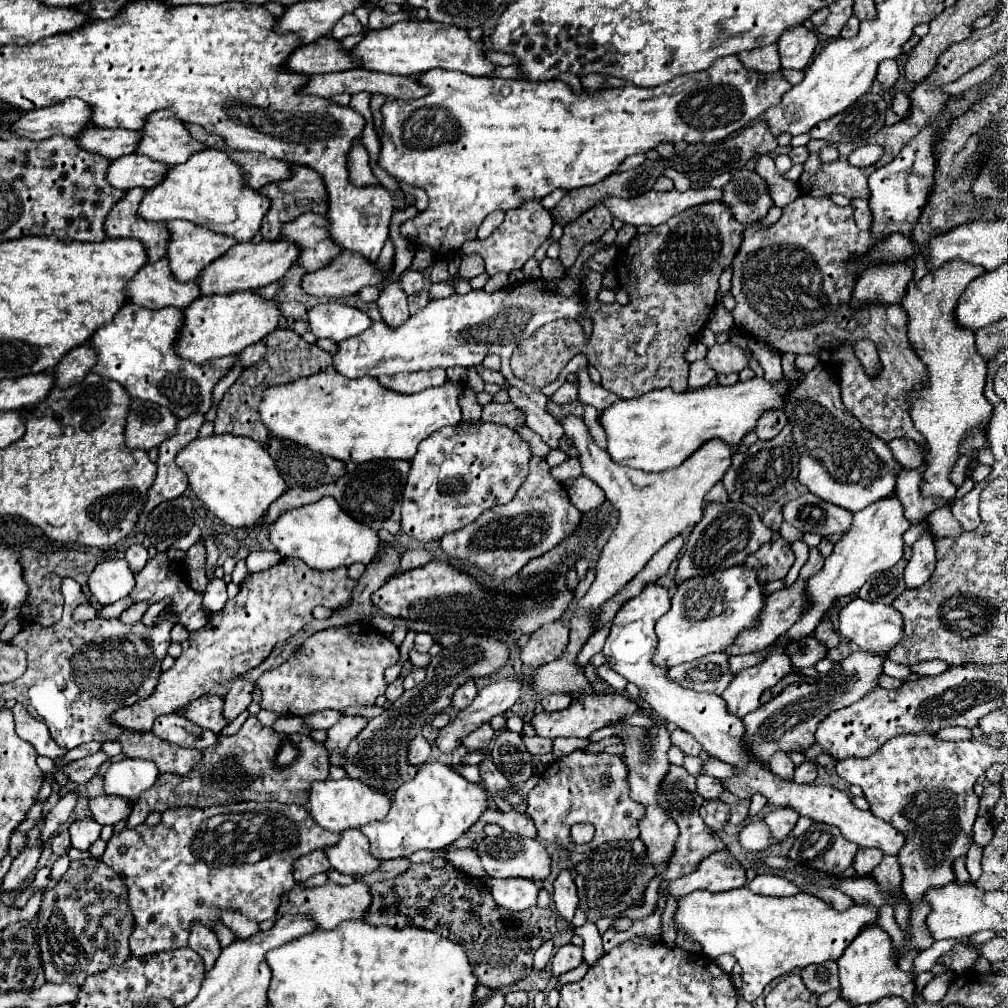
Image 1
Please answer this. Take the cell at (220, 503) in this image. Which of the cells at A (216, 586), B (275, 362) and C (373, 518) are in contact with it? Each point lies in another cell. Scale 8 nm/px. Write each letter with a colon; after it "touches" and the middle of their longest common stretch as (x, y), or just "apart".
A: apart
B: touches (240, 435)
C: touches (268, 507)

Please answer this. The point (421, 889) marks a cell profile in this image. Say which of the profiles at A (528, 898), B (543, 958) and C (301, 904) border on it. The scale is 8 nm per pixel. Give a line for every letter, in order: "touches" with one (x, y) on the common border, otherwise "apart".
A: touches (503, 906)
B: touches (535, 952)
C: touches (370, 903)

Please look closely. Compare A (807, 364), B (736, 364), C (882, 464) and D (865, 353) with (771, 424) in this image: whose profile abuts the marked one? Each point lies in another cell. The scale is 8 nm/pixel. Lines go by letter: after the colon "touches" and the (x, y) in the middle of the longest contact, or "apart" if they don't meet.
A: apart
B: apart
C: touches (785, 415)
D: apart

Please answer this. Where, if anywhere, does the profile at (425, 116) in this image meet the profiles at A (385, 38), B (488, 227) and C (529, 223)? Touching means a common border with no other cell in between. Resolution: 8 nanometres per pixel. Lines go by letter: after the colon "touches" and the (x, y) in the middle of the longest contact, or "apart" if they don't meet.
A: touches (453, 70)
B: touches (484, 219)
C: touches (521, 204)

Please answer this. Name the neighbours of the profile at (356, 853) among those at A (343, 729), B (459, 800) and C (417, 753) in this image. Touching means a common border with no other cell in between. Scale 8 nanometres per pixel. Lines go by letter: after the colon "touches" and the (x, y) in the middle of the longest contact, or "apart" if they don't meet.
A: apart
B: touches (369, 846)
C: apart

